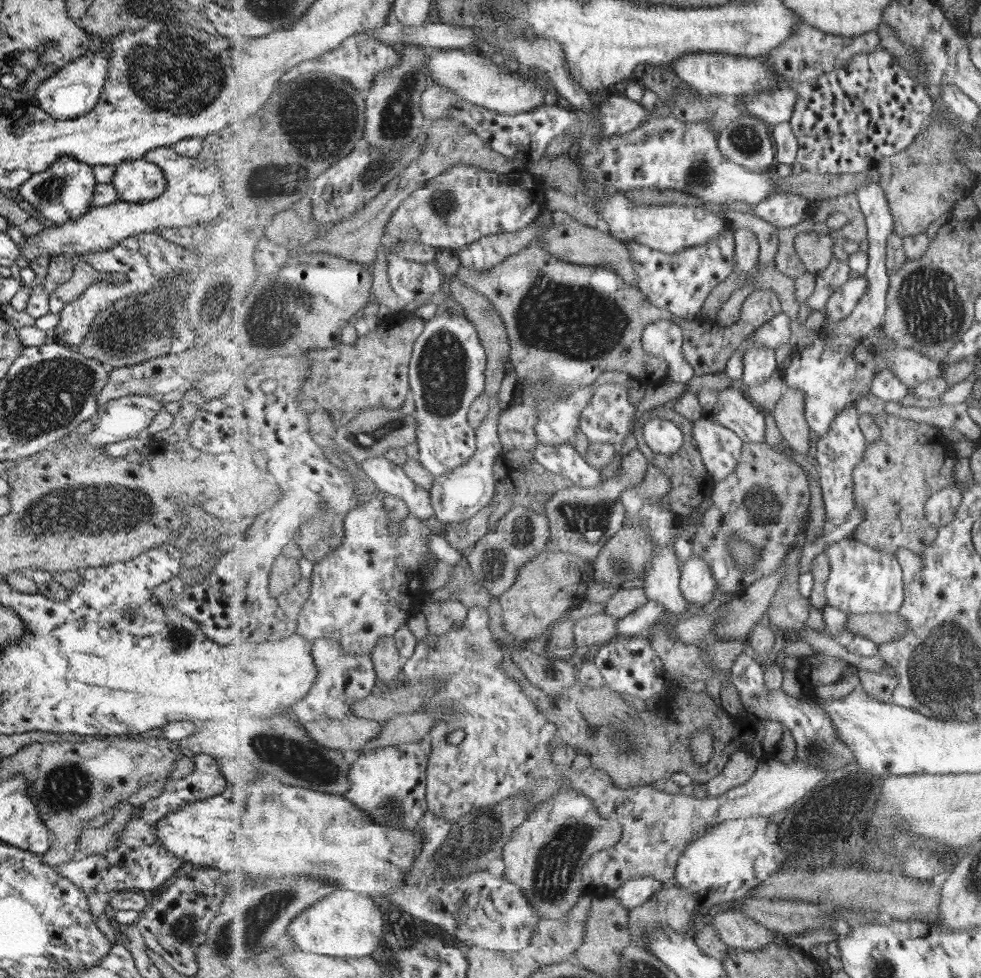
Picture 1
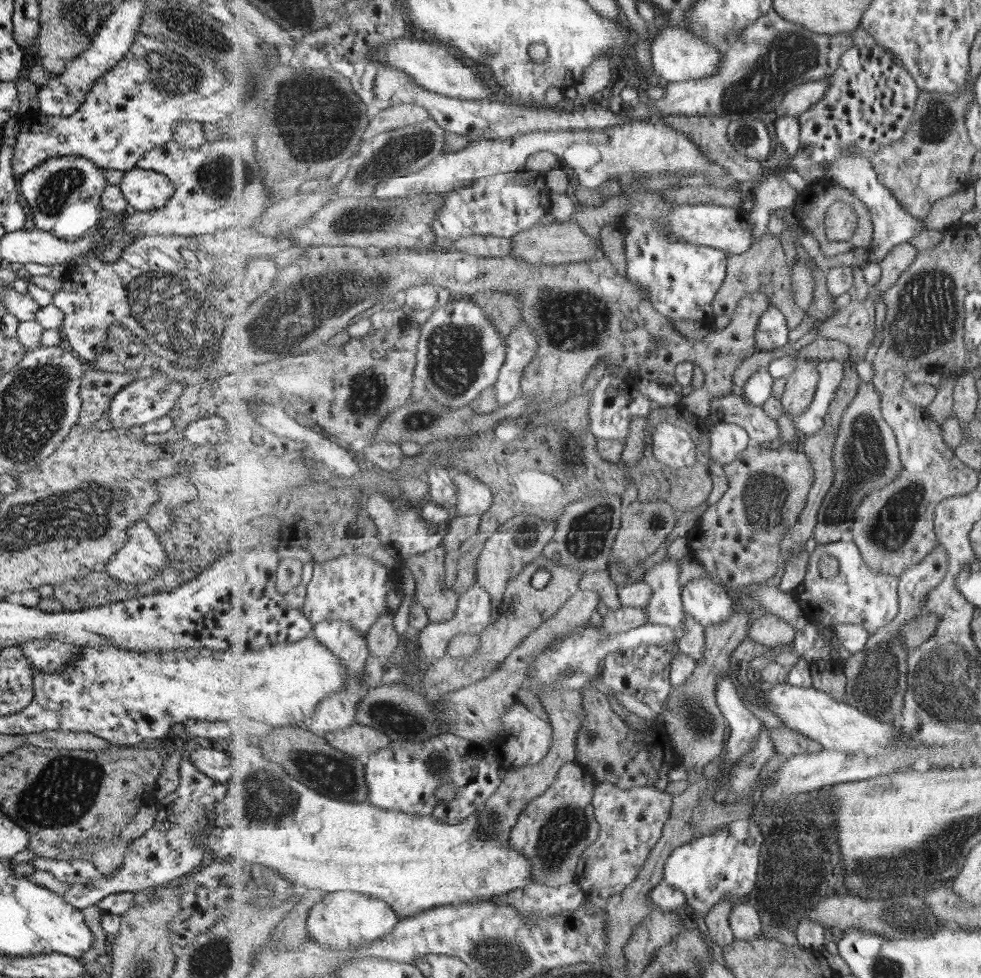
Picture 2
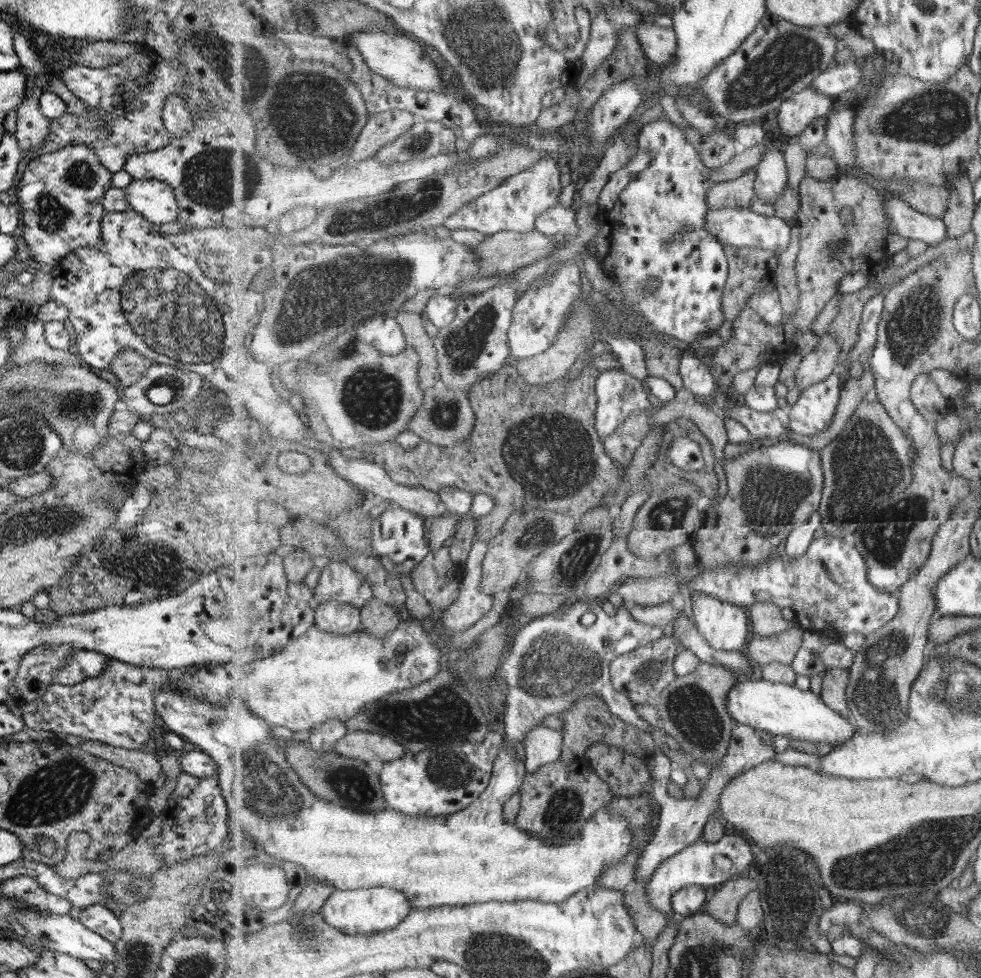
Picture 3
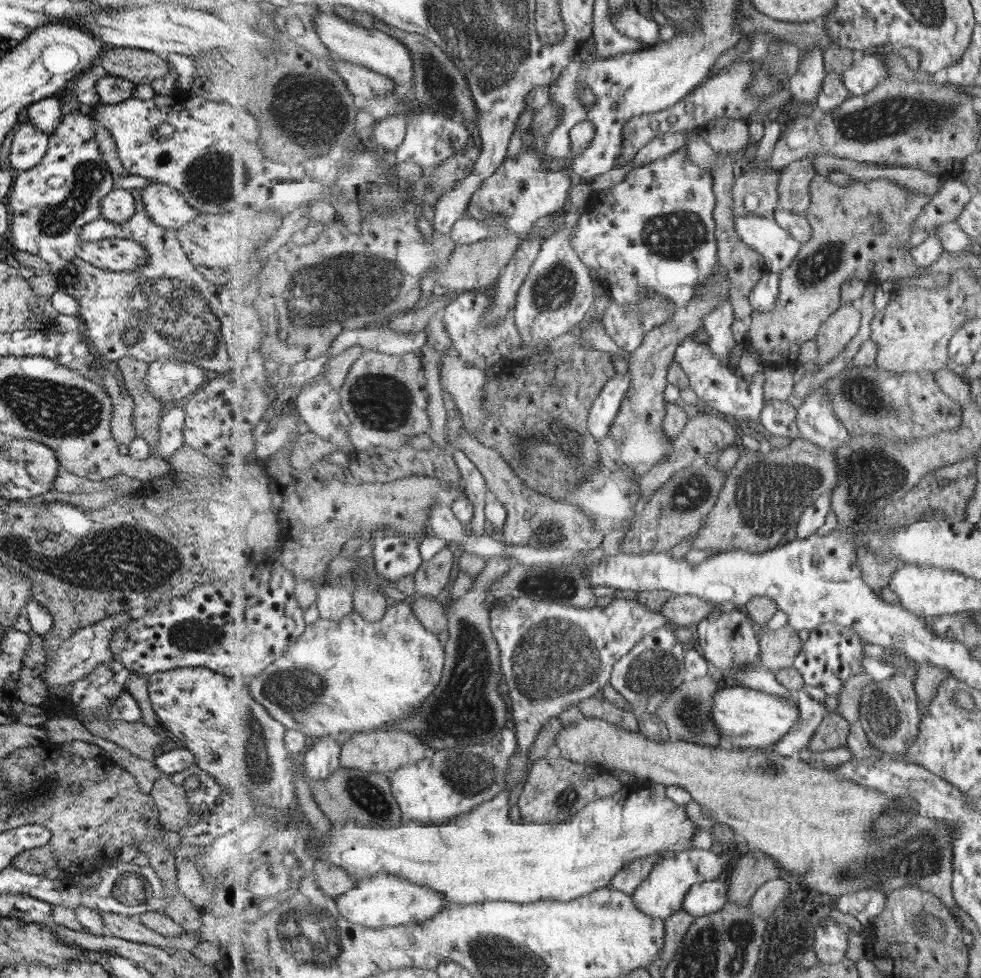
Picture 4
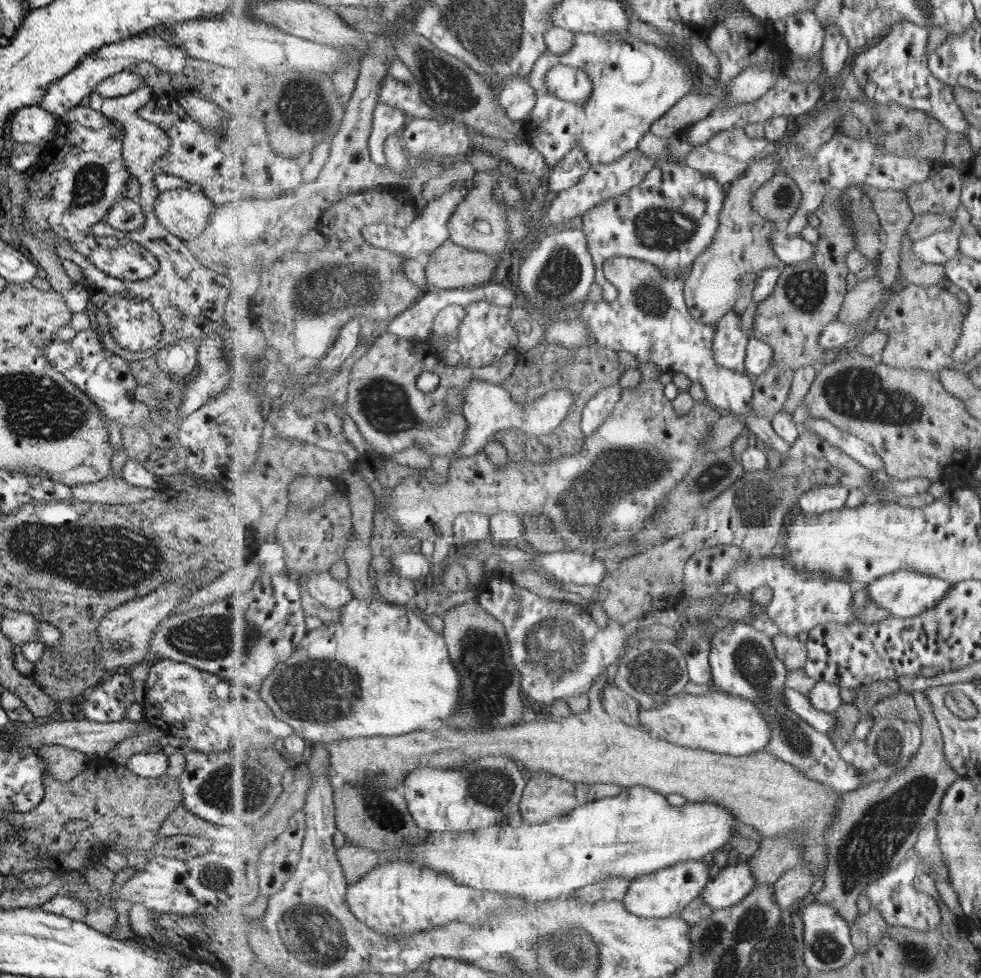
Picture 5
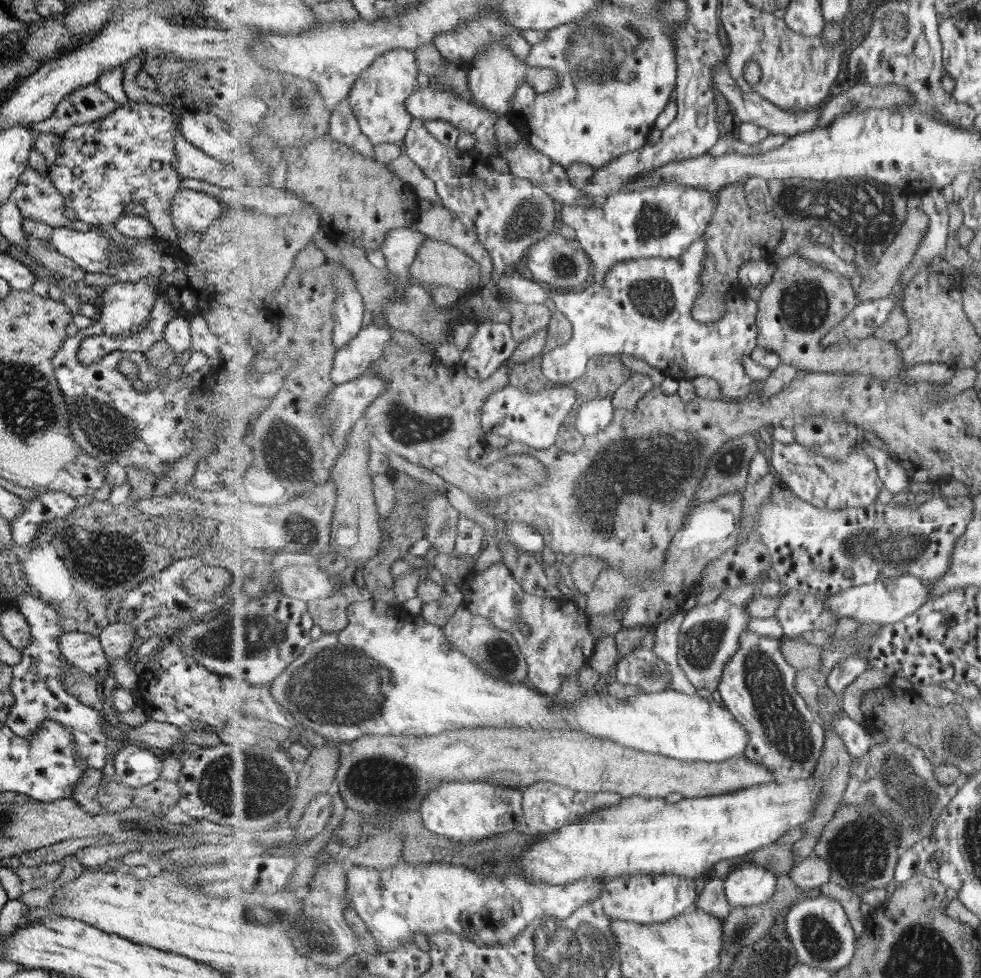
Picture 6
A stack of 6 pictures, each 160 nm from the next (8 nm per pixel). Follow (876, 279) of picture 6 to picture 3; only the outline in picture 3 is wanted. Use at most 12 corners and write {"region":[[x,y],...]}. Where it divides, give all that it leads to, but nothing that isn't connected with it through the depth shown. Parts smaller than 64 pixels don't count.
{"region":[[827,332],[795,371],[803,392],[836,372],[841,344]]}

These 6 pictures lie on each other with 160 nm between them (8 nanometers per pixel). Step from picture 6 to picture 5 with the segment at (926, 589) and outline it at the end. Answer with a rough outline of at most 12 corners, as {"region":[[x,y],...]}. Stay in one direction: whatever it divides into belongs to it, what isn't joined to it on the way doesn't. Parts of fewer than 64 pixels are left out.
{"region":[[897,571],[867,587],[893,617],[933,608],[954,583]]}

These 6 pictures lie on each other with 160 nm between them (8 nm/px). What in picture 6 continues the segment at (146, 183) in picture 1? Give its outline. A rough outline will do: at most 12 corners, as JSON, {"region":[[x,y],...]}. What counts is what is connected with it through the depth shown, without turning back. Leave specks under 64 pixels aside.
{"region":[[180,188],[169,216],[176,236],[204,233],[221,195]]}

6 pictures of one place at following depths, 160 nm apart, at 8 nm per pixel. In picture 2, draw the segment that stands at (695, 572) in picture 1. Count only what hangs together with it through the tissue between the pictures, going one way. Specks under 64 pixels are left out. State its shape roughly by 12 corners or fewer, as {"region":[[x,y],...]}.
{"region":[[711,578],[682,589],[684,609],[706,628],[734,615],[735,602]]}

